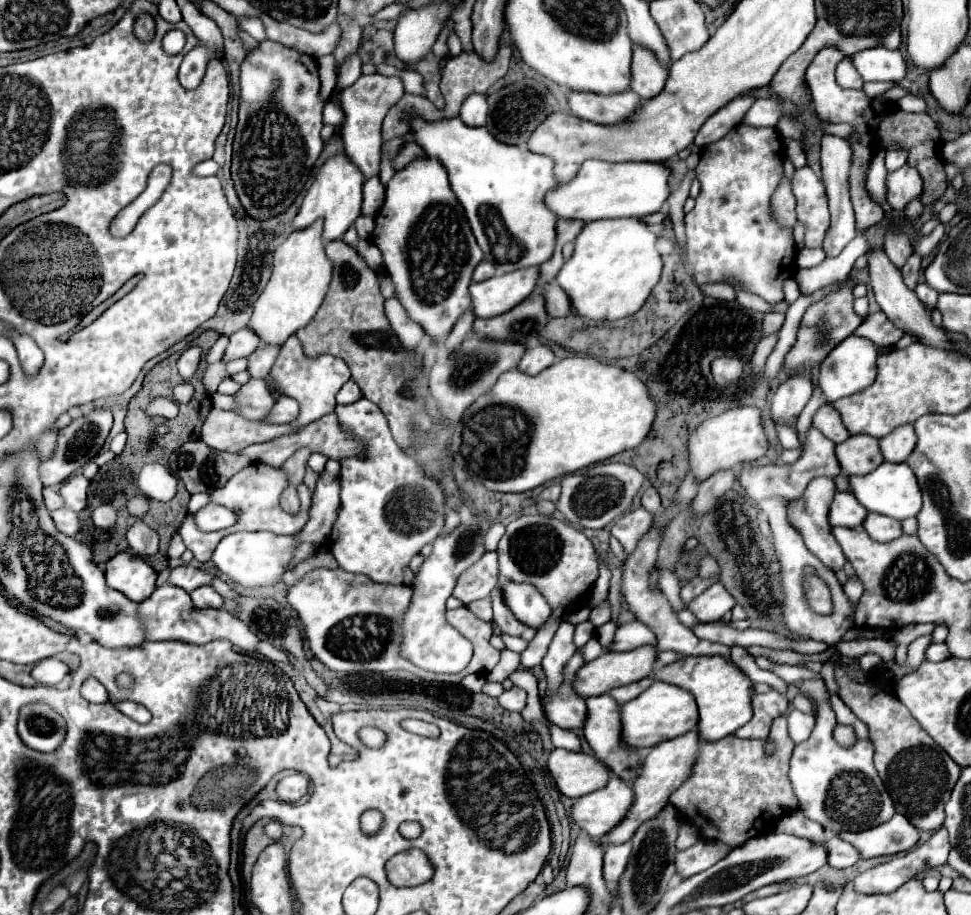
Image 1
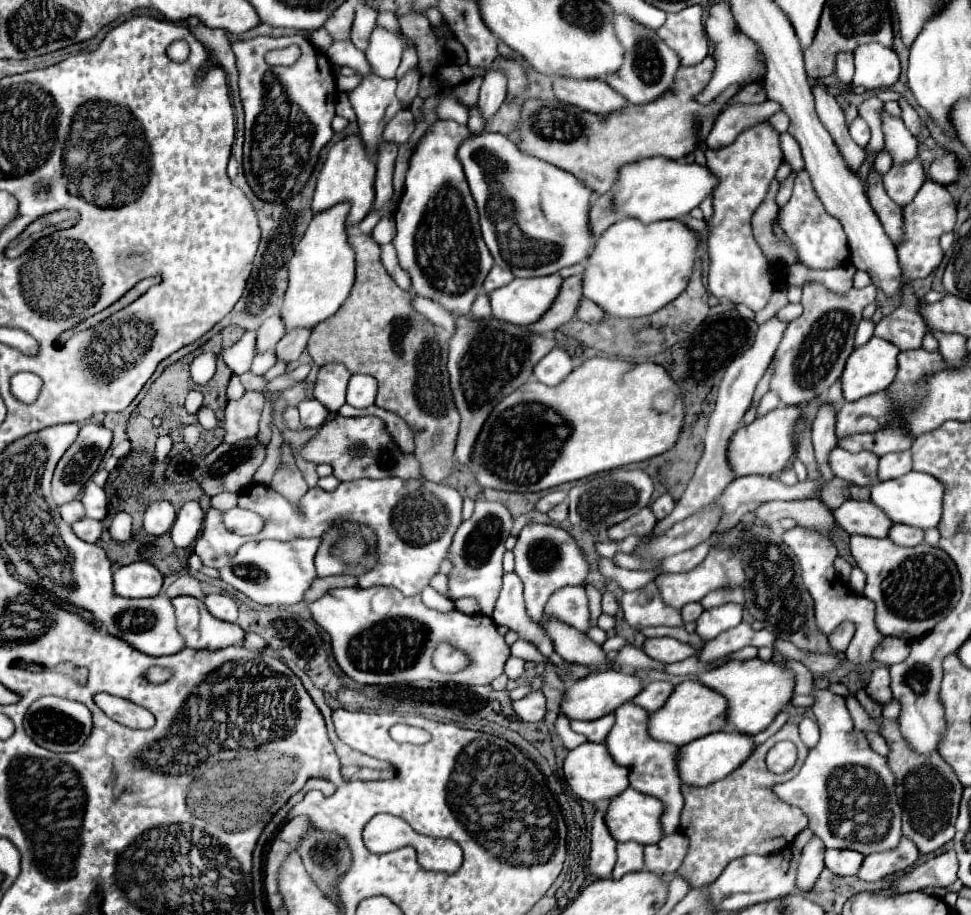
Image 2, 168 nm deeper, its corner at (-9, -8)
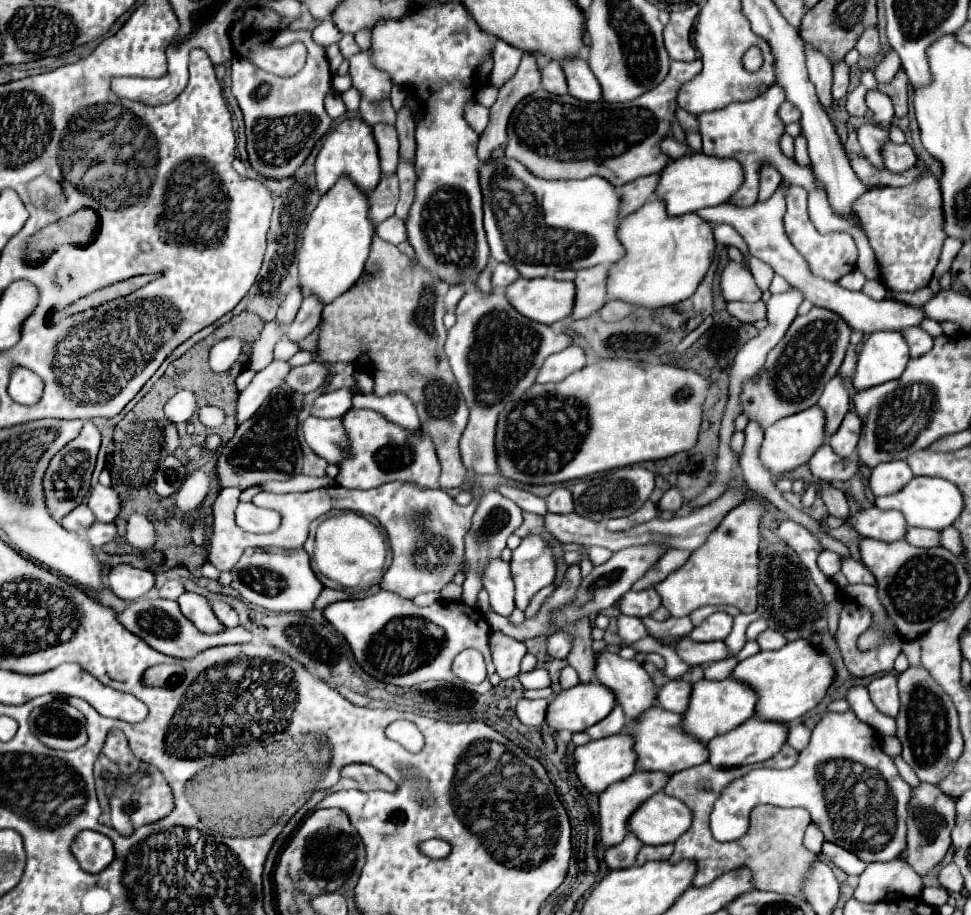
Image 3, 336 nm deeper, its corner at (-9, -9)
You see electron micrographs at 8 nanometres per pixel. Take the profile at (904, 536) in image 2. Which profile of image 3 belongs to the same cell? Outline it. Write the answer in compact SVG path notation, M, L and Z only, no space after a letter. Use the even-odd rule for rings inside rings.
M911 527L905 535L905 539L915 545L915 547L937 547L939 543L939 531L931 531L931 529L919 529L919 527Z

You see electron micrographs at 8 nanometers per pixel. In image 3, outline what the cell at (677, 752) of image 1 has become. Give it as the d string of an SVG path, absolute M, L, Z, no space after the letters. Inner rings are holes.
M751 717L743 725L739 725L735 731L725 733L721 737L715 737L709 741L709 763L717 769L721 767L739 767L739 765L751 765L751 763L761 763L771 759L779 749L785 745L789 735L789 725L787 723L777 723L777 721L765 721L761 717Z

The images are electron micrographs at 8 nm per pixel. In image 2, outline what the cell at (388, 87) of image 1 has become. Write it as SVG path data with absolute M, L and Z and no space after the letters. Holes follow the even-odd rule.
M371 74L363 76L363 82L353 92L349 92L351 106L357 114L361 140L371 156L377 154L377 148L383 142L385 124L399 110L403 110L403 102L399 102L395 88L397 88L395 78L385 80Z

